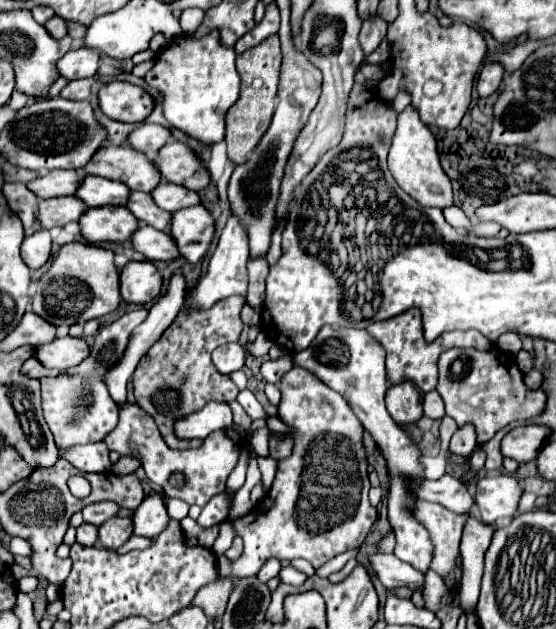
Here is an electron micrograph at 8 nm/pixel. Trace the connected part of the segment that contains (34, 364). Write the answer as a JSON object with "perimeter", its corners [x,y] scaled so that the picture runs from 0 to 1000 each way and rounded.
{"perimeter":[[[56,566],[56,569],[41,579],[41,595],[56,598],[56,601],[77,601],[77,598],[103,598],[106,588],[88,588],[88,585],[81,585],[63,566]]]}

